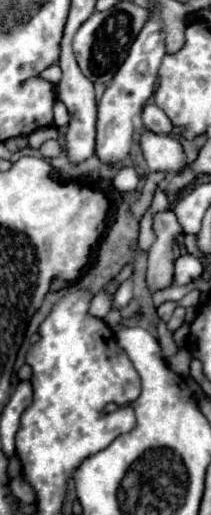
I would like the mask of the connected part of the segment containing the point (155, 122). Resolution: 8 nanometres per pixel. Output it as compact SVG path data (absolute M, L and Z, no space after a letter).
M154 103L144 105L144 109L142 109L142 123L154 133L170 133L172 131L172 123L168 121L166 113L162 109L158 109Z

